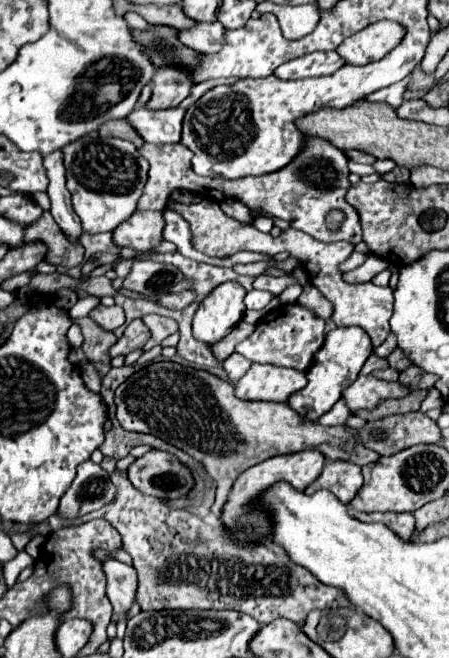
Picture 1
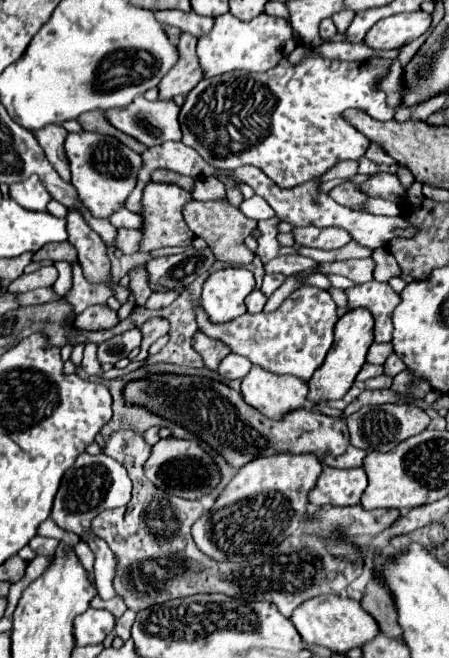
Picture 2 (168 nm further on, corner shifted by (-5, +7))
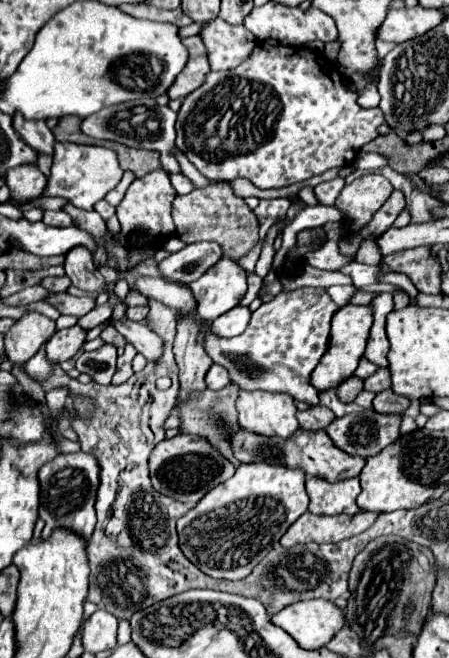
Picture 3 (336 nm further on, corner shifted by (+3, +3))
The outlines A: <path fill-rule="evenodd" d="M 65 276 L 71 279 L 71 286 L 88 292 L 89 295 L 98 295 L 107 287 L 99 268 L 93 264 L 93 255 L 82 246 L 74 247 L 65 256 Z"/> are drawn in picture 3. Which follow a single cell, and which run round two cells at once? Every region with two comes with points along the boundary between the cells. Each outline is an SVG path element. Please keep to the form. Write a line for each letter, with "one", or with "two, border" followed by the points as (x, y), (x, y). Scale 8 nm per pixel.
A: one

